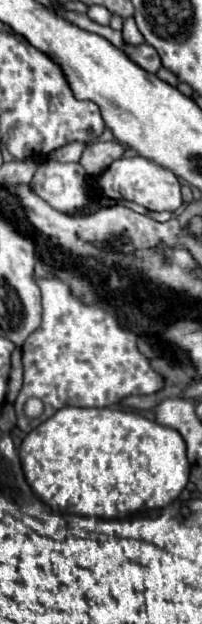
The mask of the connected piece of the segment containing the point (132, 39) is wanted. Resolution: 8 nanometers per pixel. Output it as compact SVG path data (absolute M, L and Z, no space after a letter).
M127 18L125 22L123 22L123 40L125 40L125 44L129 44L129 46L141 46L145 40L141 38L141 32L137 30L137 26L135 26L135 20L133 18Z

